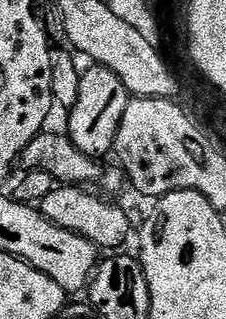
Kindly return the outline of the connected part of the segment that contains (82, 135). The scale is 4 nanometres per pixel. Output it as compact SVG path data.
M90 64L88 68L89 70L86 68L81 75L79 99L67 113L69 117L67 135L73 140L75 147L79 147L79 151L83 151L88 157L105 159L108 153L110 156L114 152L119 123L123 119L123 111L127 111L131 94L127 87L123 87L115 71L95 64Z

